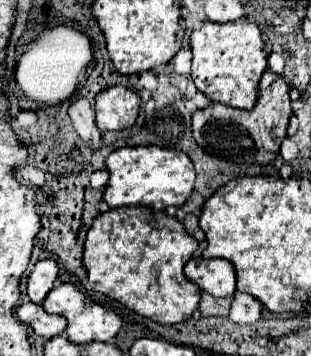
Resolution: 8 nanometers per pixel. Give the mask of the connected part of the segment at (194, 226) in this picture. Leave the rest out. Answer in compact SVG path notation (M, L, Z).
M186 214L186 218L184 218L182 222L184 222L184 228L186 228L186 232L188 232L190 236L194 236L194 238L198 238L198 240L204 240L204 232L202 232L200 226L198 226L198 216Z

